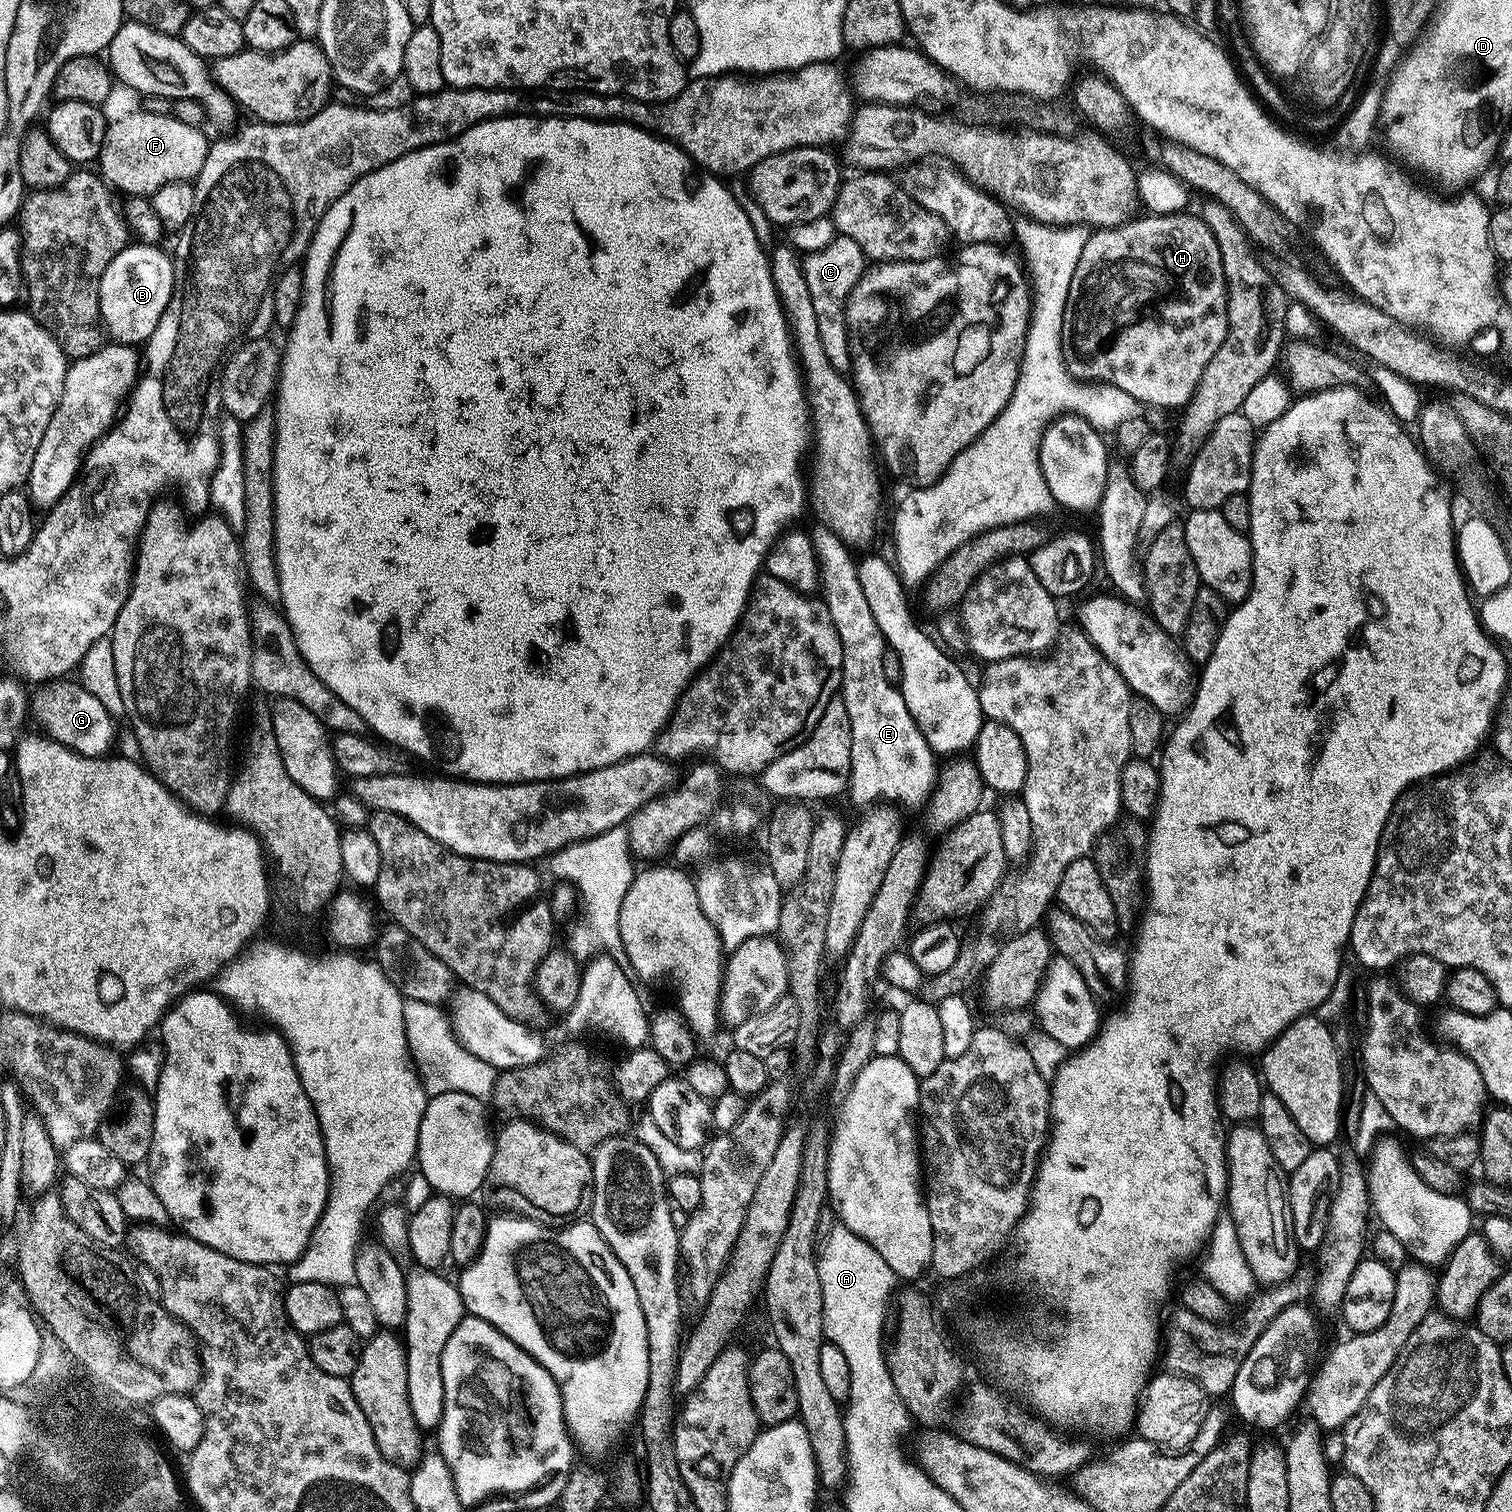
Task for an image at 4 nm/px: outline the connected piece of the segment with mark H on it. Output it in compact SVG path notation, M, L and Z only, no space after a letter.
M1165 215L1163 218L1150 218L1152 220L1136 220L1129 218L1123 224L1115 224L1113 228L1097 227L1089 235L1082 258L1078 258L1078 270L1074 270L1072 279L1071 311L1076 311L1076 325L1071 325L1070 332L1076 335L1076 348L1088 356L1100 356L1100 364L1108 371L1107 379L1116 387L1126 390L1141 405L1153 404L1156 408L1183 409L1189 398L1194 394L1198 382L1202 378L1202 370L1218 354L1218 346L1228 333L1228 283L1224 277L1224 259L1218 248L1218 242L1206 226L1206 222L1199 215L1192 216Z

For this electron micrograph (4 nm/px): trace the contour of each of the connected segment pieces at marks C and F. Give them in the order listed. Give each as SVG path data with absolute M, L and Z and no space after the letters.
M836 234L822 249L807 253L800 260L801 270L810 289L810 302L814 302L814 314L818 314L818 330L822 333L822 346L833 366L847 373L852 366L852 350L848 338L848 295L860 275L866 270L866 257L854 238Z
M137 110L121 120L113 119L98 157L99 175L122 194L142 192L146 197L170 182L195 181L210 147L210 140L200 132L199 127L180 122L171 114L163 116Z

